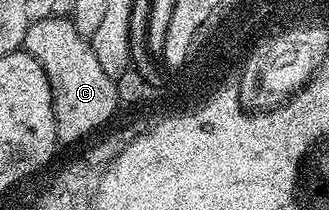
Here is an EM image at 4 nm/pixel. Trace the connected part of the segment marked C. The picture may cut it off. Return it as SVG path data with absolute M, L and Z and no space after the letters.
M70 16L43 17L40 21L32 20L25 31L22 48L29 55L33 55L33 59L37 59L37 63L41 63L41 67L49 79L55 107L57 135L64 146L71 145L74 141L89 136L94 129L101 128L114 115L115 108L120 108L121 102L115 90L116 78L105 75L105 71L101 71L101 62L98 61L97 55L93 55L90 40L81 36Z

